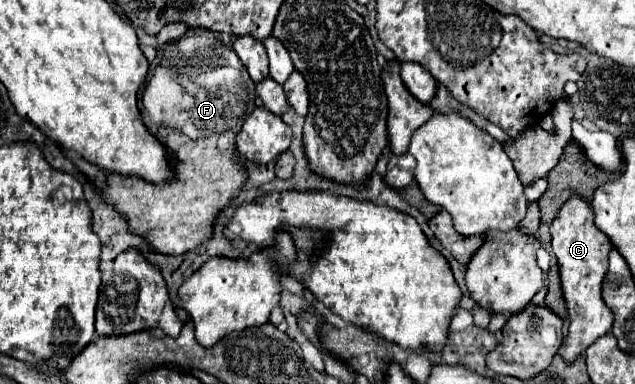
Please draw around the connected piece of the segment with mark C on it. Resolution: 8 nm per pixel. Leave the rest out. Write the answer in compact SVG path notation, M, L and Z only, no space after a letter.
M572 197L564 203L558 217L550 225L550 233L552 233L552 251L558 259L558 269L562 279L562 295L570 317L568 337L564 339L558 355L564 361L574 363L574 359L584 355L584 351L598 337L610 333L612 327L612 315L608 307L602 303L602 291L600 291L606 273L606 259L608 253L612 251L612 245L610 239L606 239L604 233L594 225L594 213L590 203L578 197Z

